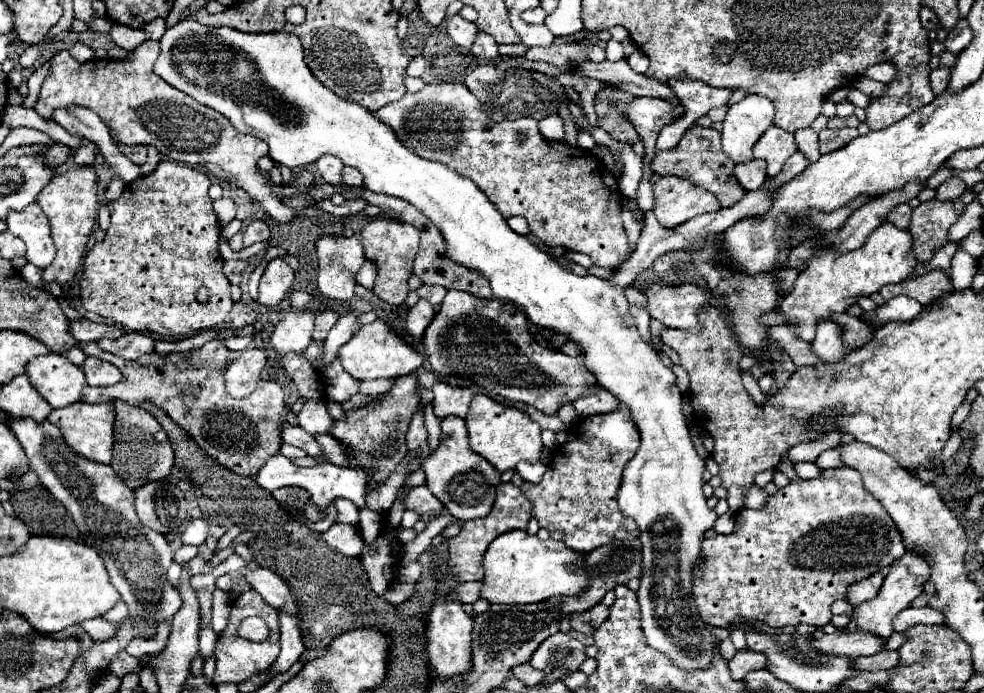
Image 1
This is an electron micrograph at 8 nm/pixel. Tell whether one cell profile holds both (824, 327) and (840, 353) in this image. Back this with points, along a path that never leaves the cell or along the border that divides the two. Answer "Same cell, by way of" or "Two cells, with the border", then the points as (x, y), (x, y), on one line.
Same cell, by way of (832, 340)

